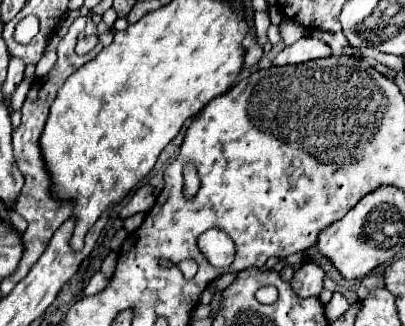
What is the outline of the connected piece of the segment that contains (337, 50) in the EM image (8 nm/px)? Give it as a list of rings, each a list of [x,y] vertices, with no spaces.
[[[313,29],[311,31],[311,35],[313,37],[317,37],[317,39],[321,39],[321,41],[325,41],[331,49],[333,49],[333,55],[337,55],[337,57],[343,57],[345,53],[343,53],[343,49],[351,49],[351,43],[347,43],[347,39],[343,37],[343,33],[339,31],[339,33],[331,33],[331,31],[321,31],[321,29]]]

